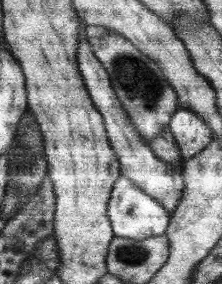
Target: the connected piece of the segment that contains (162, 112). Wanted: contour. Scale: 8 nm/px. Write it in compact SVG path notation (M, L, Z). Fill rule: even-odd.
M86 26L86 40L90 42L96 59L103 63L108 72L112 89L139 137L150 142L156 135L160 135L164 127L169 127L170 119L179 107L178 94L158 64L136 48L128 38L106 26Z

